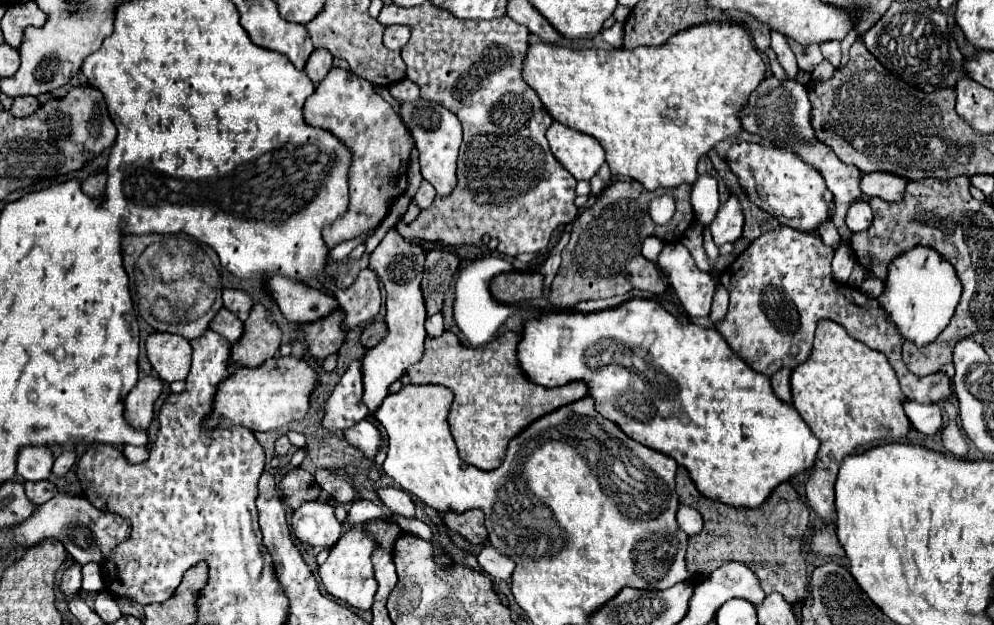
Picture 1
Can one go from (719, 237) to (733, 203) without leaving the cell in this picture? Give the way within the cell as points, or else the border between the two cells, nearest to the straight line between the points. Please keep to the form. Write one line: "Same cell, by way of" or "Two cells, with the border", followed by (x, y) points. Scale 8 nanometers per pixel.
Same cell, by way of (719, 236)

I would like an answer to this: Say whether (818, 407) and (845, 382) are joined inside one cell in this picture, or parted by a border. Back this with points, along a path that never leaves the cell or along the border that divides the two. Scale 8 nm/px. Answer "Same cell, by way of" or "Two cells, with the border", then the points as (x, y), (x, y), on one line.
Same cell, by way of (819, 402)

